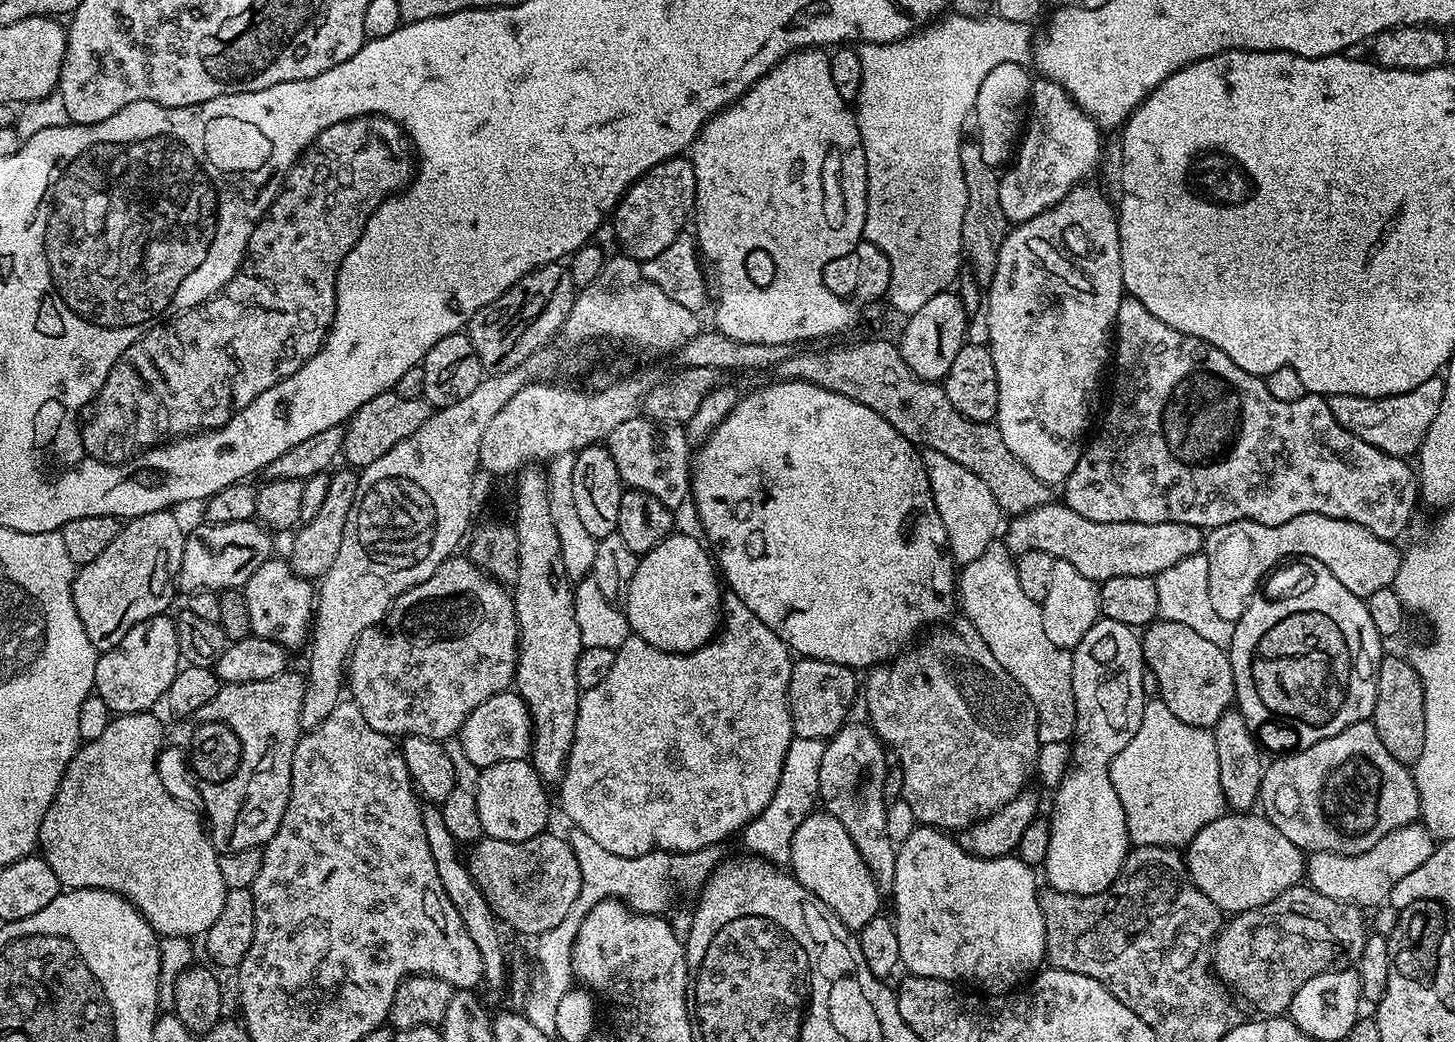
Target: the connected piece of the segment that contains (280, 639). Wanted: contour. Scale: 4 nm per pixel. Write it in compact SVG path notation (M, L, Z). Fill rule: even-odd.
M270 558L250 574L244 583L244 608L248 611L248 624L253 633L281 644L285 650L305 647L314 624L314 601L318 592L311 579L299 576L287 559Z

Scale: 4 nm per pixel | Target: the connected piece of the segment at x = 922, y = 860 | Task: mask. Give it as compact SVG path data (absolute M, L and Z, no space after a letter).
M918 826L910 838L897 847L890 892L896 899L894 923L901 965L905 969L908 967L907 971L913 976L929 976L949 982L964 982L960 980L976 972L977 982L984 987L981 989L995 989L1000 994L1011 992L1046 960L1046 926L1040 909L1040 892L1036 888L1037 873L1016 854L988 860L985 856L964 851L948 836L951 835L939 828Z

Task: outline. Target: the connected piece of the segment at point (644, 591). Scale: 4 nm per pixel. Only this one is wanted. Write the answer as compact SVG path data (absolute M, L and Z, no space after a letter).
M673 534L658 546L654 546L654 550L643 553L637 559L634 578L630 582L626 597L628 627L635 635L650 642L650 646L664 652L693 652L694 649L709 643L721 627L722 584L709 549L701 544L692 536Z

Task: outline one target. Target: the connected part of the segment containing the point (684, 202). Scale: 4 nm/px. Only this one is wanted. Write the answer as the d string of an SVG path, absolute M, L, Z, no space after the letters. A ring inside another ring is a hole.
M683 155L675 156L673 160L667 160L665 164L654 166L646 174L642 174L642 178L638 178L628 187L628 193L620 199L619 204L616 205L614 211L610 216L610 224L612 220L612 232L616 235L616 240L620 243L619 251L626 256L632 256L635 260L641 262L654 258L654 254L662 254L662 250L666 250L666 246L670 246L670 242L674 242L674 238L678 238L685 231L684 223L689 223L690 217L693 215L696 207L696 179L694 178L694 166L691 159L685 158Z

